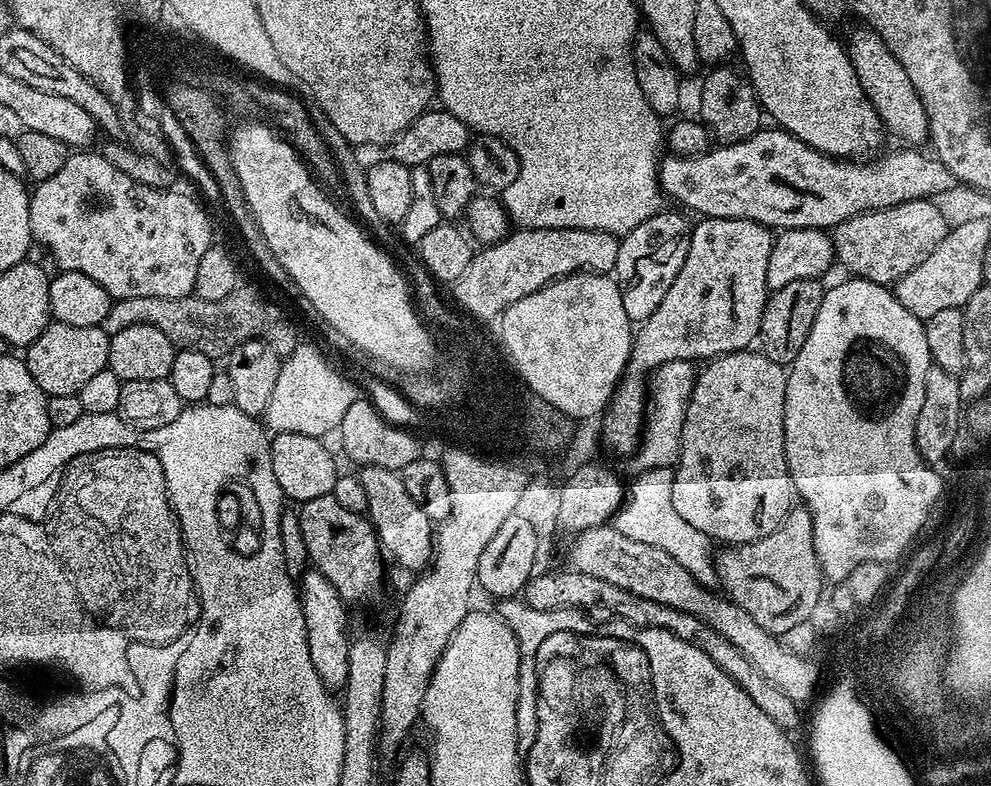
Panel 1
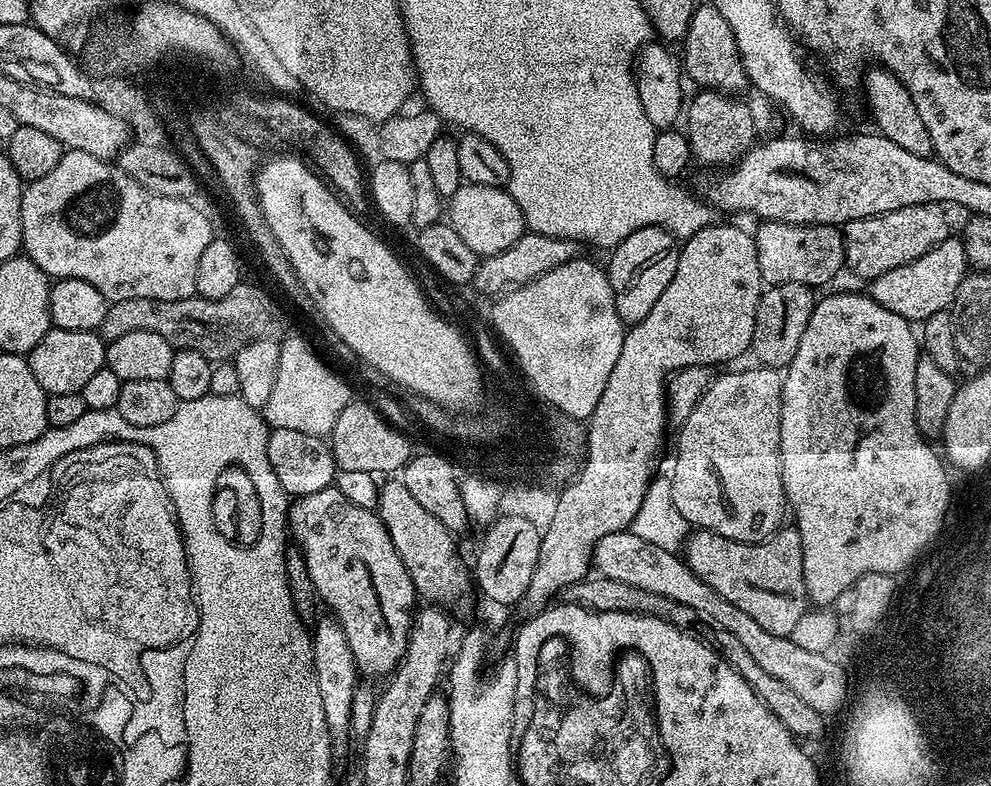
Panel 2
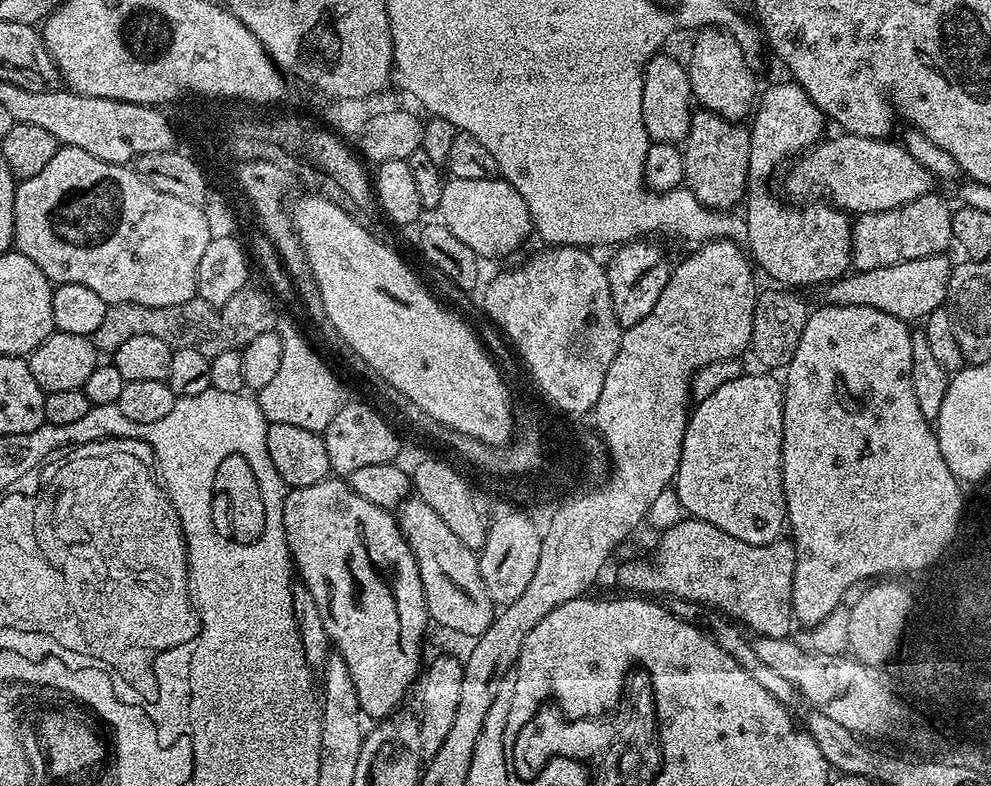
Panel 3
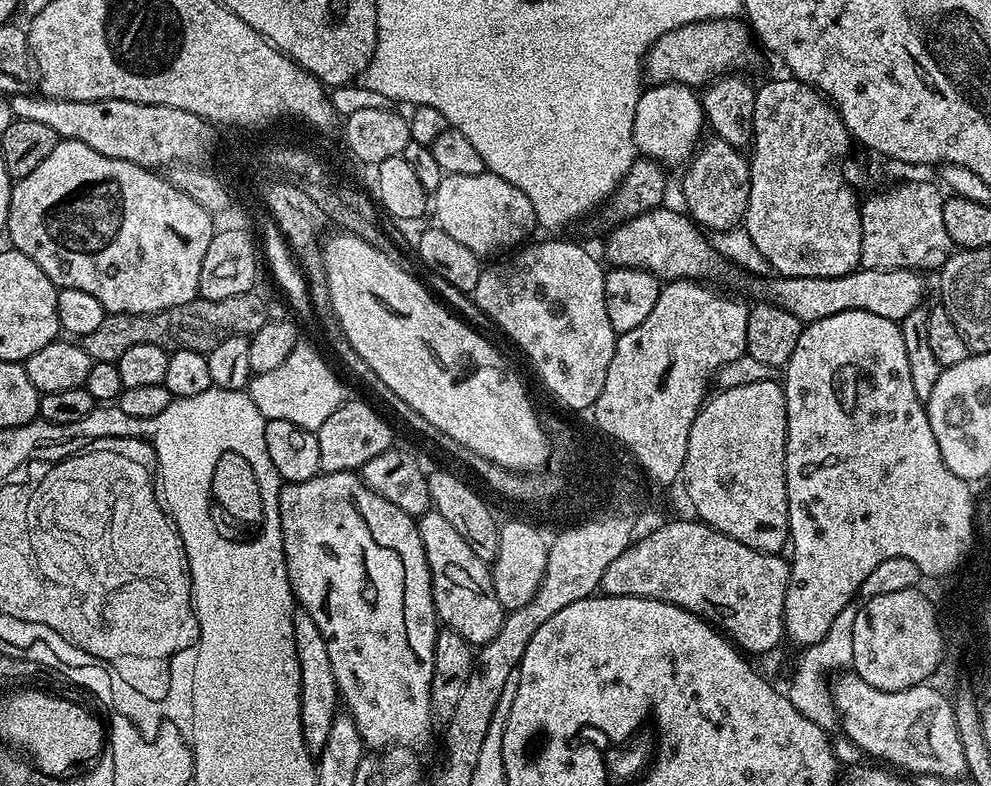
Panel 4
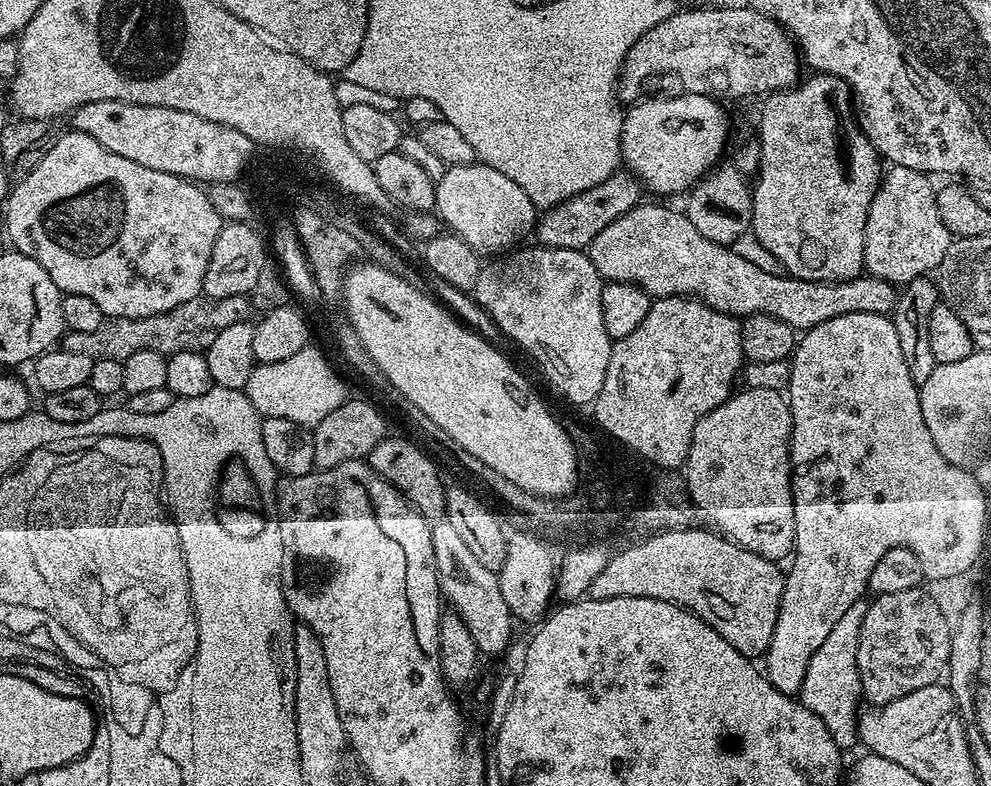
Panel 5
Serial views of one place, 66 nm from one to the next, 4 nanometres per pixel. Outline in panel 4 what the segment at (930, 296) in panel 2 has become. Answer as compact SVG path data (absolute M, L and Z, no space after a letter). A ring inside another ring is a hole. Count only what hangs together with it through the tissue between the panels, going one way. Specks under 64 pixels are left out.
M859 267L855 272L842 274L838 278L802 278L786 276L767 281L771 303L790 310L801 325L812 324L830 314L846 314L846 310L866 310L866 314L878 314L878 318L901 321L910 310L921 307L924 301L924 280L919 271L910 268L898 270L874 270Z

